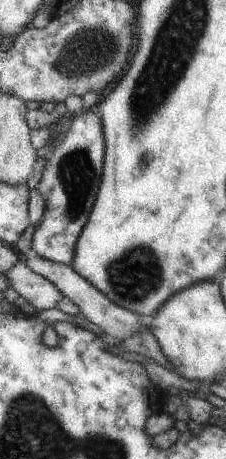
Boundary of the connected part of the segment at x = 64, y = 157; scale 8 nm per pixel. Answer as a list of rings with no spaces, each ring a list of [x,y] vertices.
[[[95,109],[76,115],[67,130],[48,156],[36,187],[45,200],[45,209],[35,226],[31,253],[70,265],[78,235],[88,222],[101,183],[105,138],[102,119]]]

